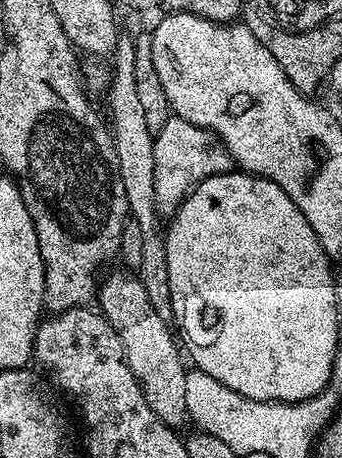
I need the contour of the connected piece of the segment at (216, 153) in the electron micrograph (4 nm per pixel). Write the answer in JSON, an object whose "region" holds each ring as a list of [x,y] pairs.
{"region":[[[171,115],[154,137],[154,211],[162,218],[173,217],[196,185],[231,168],[230,151],[215,132]]]}

